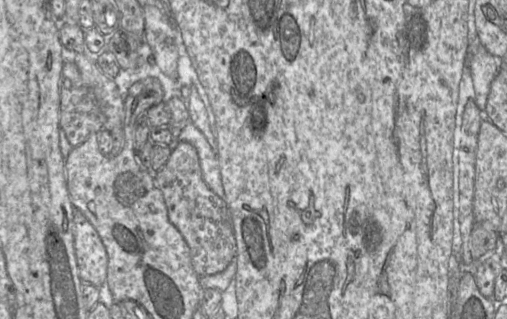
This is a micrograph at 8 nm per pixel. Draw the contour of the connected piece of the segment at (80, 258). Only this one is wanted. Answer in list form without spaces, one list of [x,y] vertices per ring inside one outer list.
[[[78,209],[73,214],[73,236],[79,277],[100,287],[107,277],[107,252],[96,229]]]

